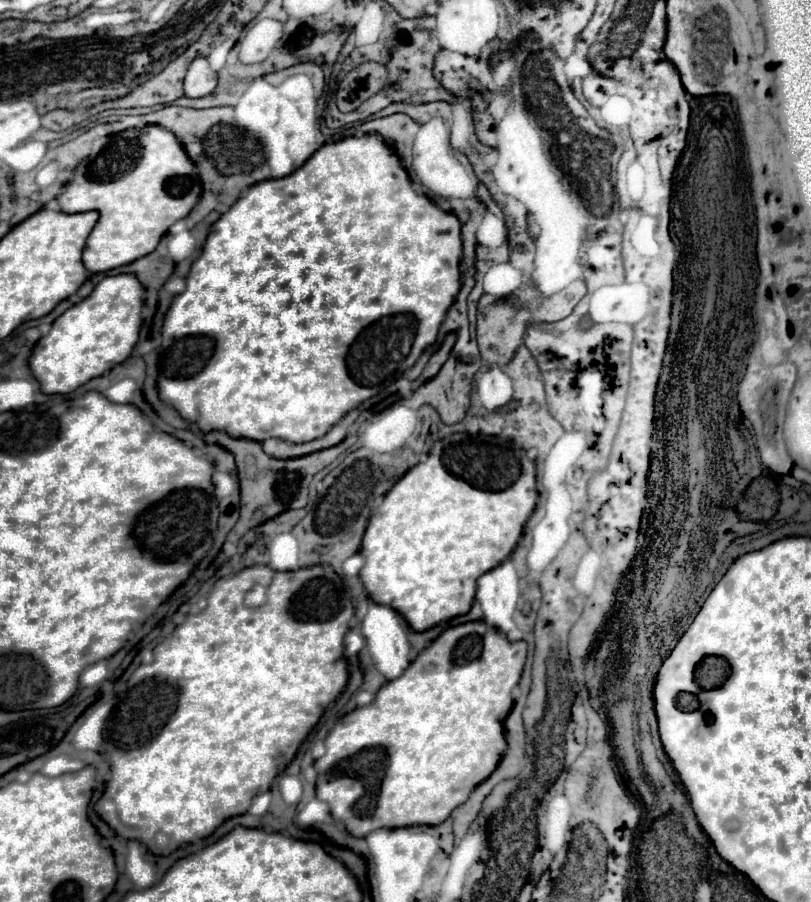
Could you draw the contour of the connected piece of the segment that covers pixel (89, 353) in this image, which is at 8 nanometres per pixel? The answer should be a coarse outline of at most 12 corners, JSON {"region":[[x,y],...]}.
{"region":[[104,278],[58,316],[28,366],[68,394],[138,342],[144,286]]}

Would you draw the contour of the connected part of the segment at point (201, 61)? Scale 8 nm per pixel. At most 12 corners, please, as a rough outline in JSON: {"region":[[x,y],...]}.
{"region":[[196,58],[184,78],[184,94],[202,98],[214,92],[216,72]]}

